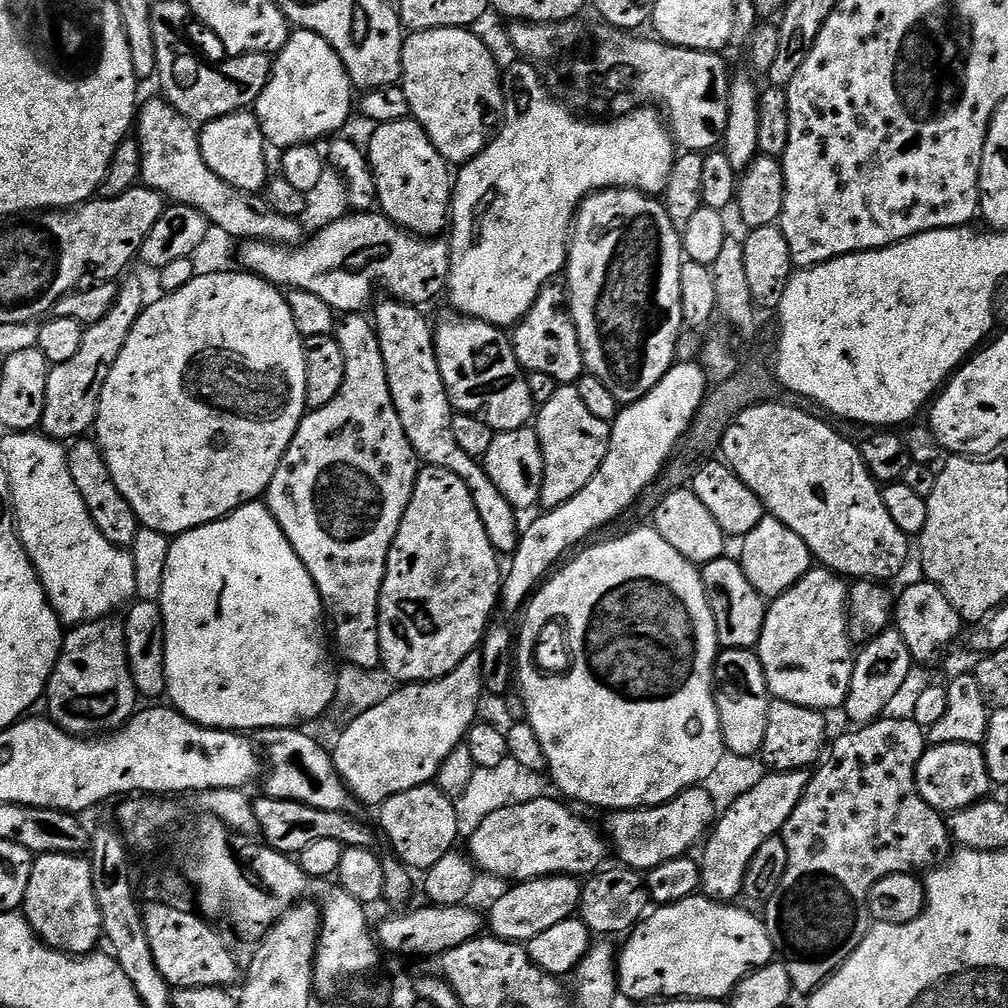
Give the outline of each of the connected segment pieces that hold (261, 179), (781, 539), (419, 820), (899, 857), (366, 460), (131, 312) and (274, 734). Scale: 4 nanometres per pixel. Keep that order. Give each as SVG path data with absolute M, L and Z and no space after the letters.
M251 111L235 112L203 125L198 132L202 158L222 182L243 192L259 193L269 183L268 160L264 157L266 141L260 123Z
M771 514L765 515L758 526L754 526L754 530L742 537L739 544L740 569L746 574L746 578L750 578L750 586L754 586L754 590L758 590L765 598L781 596L786 589L797 584L814 564L813 554L806 542L802 542L802 538L794 534L794 530L790 530Z
M426 783L402 794L394 794L378 808L380 824L396 851L393 852L395 859L412 870L427 870L434 866L434 862L442 862L461 839L453 797L432 787L436 786Z
M881 718L873 720L871 724L857 727L856 732L848 732L845 736L840 736L831 741L826 755L819 761L818 767L808 777L808 785L798 802L794 806L794 814L784 824L782 839L788 851L788 861L786 862L786 874L782 874L780 889L772 896L768 897L766 907L762 912L762 919L768 929L768 937L772 939L772 947L778 953L779 959L786 966L786 974L790 974L790 982L797 993L811 994L843 964L848 957L850 949L859 944L861 933L856 932L856 927L860 924L860 912L865 911L868 891L882 878L893 876L899 872L909 874L915 873L915 868L927 869L937 862L943 861L949 855L950 837L948 835L948 825L945 817L932 808L918 794L916 790L916 763L920 760L921 754L926 747L926 732L916 723L915 719L908 720L888 720Z
M348 314L337 323L334 339L338 346L342 346L346 358L342 390L338 390L334 402L309 411L300 421L286 454L276 467L274 478L268 484L266 503L318 590L323 615L327 623L328 620L332 623L332 640L340 651L340 660L356 667L379 669L382 661L376 631L380 587L392 540L416 485L418 457L406 438L406 430L402 430L398 410L394 410L376 325L366 317L364 314Z
M128 280L124 285L121 283L112 309L98 322L85 327L78 354L74 354L70 362L62 362L49 371L44 413L40 419L43 435L52 440L72 442L83 437L87 433L84 431L95 425L102 386L114 362L118 362L118 354L122 354L122 346L126 346L126 338L130 338L130 330L144 313L145 307L143 286L136 280Z
M296 726L265 728L259 733L258 744L266 761L266 771L262 776L263 795L270 799L296 800L306 806L317 807L318 810L355 813L358 801L348 791L343 778L336 773L331 751L300 730Z

